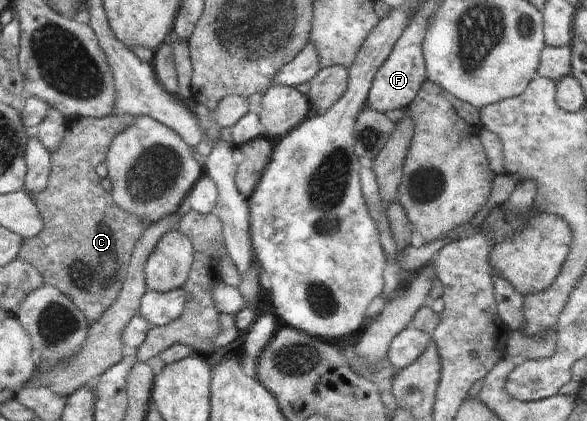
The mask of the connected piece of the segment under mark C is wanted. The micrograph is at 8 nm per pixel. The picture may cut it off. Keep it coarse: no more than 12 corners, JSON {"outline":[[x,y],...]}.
{"outline":[[70,118],[45,222],[18,259],[88,323],[118,298],[142,220],[96,167],[135,118]]}

